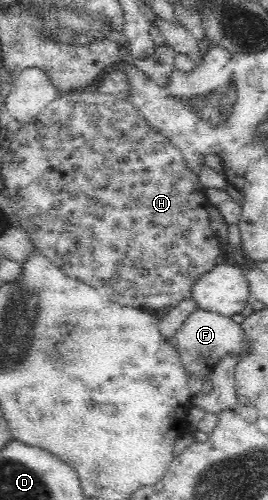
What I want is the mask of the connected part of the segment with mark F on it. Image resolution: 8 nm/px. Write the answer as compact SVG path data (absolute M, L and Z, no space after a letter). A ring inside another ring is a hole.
M201 309L193 311L183 322L183 325L177 331L175 337L177 344L175 346L180 360L188 374L197 374L206 381L211 379L211 373L215 369L214 365L227 355L242 356L250 350L250 343L246 341L246 335L239 323L236 323L231 317L224 317L215 312L207 312Z

